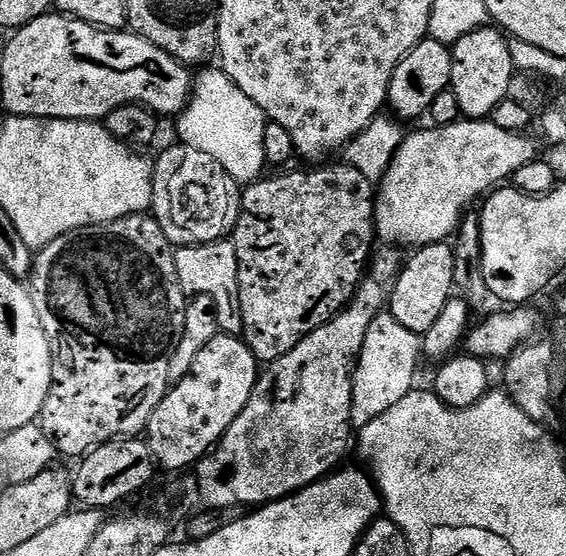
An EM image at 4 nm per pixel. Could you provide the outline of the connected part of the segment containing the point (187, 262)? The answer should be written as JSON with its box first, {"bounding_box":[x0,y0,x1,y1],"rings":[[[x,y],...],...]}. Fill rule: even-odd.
{"bounding_box":[174,239,243,336],"rings":[[[232,239],[212,240],[210,244],[190,244],[174,251],[175,270],[179,274],[181,289],[190,297],[211,298],[217,326],[222,333],[241,336],[243,314],[239,306],[239,278],[237,277],[237,255]]]}

